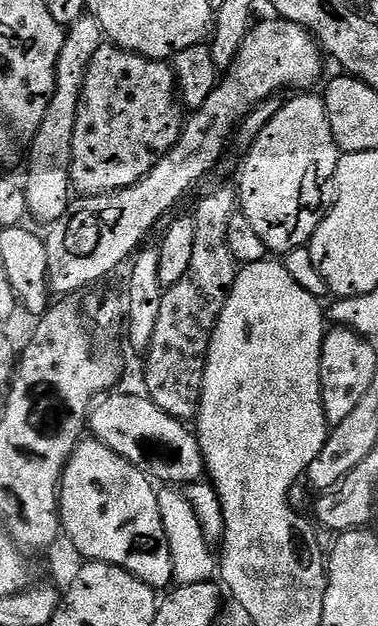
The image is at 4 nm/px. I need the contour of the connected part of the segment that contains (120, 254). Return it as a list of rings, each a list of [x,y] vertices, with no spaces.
[[[269,18],[263,24],[255,23],[250,29],[250,33],[244,38],[236,58],[230,68],[225,69],[218,87],[208,94],[208,102],[200,106],[197,110],[189,113],[188,119],[183,123],[180,138],[156,162],[153,170],[146,175],[143,180],[136,182],[131,188],[121,188],[115,192],[105,192],[99,196],[79,195],[71,199],[68,210],[59,218],[55,224],[49,225],[44,239],[48,250],[48,274],[50,275],[50,291],[55,297],[72,295],[74,292],[81,293],[89,289],[89,284],[94,284],[97,280],[102,280],[105,276],[110,276],[122,263],[133,257],[139,248],[143,247],[146,235],[167,219],[166,212],[170,212],[186,196],[189,188],[194,188],[214,167],[218,164],[222,148],[231,139],[232,131],[241,123],[255,105],[262,100],[281,93],[284,89],[306,90],[309,84],[314,84],[318,80],[318,75],[322,72],[323,53],[320,51],[315,39],[310,33],[300,26],[281,18]]]

